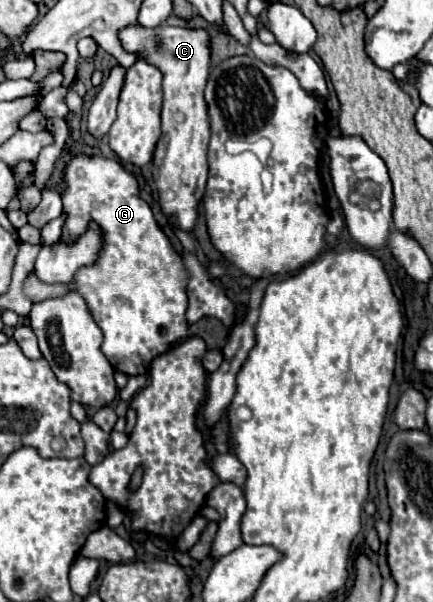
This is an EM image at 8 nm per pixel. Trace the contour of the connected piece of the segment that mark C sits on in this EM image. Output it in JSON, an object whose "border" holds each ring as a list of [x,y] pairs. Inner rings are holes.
{"border":[[[130,27],[122,29],[122,47],[140,53],[146,61],[158,67],[164,75],[164,103],[162,103],[162,137],[154,151],[154,181],[160,195],[162,211],[174,217],[176,225],[190,231],[196,221],[198,203],[204,197],[208,181],[208,141],[210,115],[204,99],[204,89],[210,71],[212,39],[202,27],[168,27],[156,29]]]}

